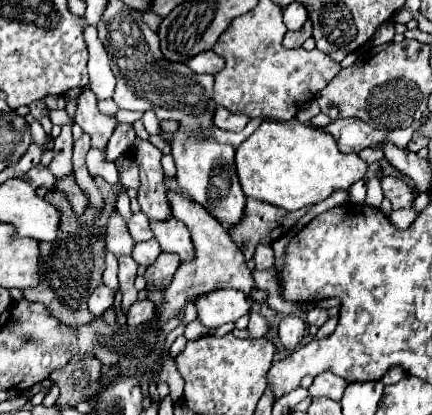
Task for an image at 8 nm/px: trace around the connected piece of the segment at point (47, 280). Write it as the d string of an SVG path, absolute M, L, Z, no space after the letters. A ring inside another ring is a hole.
M94 176L94 184L102 192L104 208L98 212L90 206L86 206L84 214L74 214L68 194L62 190L48 192L44 198L54 204L62 212L62 222L58 230L58 238L54 242L40 242L40 254L42 254L42 268L40 268L40 284L36 288L26 288L24 298L28 302L40 302L46 306L46 310L58 318L66 326L80 326L90 324L94 316L88 312L86 300L88 296L102 284L102 272L104 272L104 256L106 256L106 224L110 218L110 212L116 210L116 200L122 190L122 182L108 184L104 178Z

